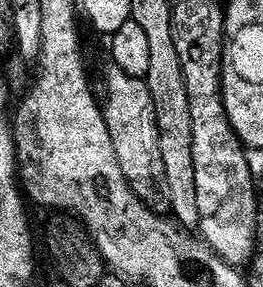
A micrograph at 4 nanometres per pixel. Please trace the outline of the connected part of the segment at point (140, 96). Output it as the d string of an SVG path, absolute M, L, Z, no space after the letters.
M108 65L105 72L105 102L103 98L103 113L107 132L111 132L111 144L115 144L115 156L119 160L119 168L123 168L123 176L129 181L134 194L145 196L149 190L149 177L162 169L159 152L159 136L157 135L155 105L151 100L146 82L138 75L123 72L115 65Z

